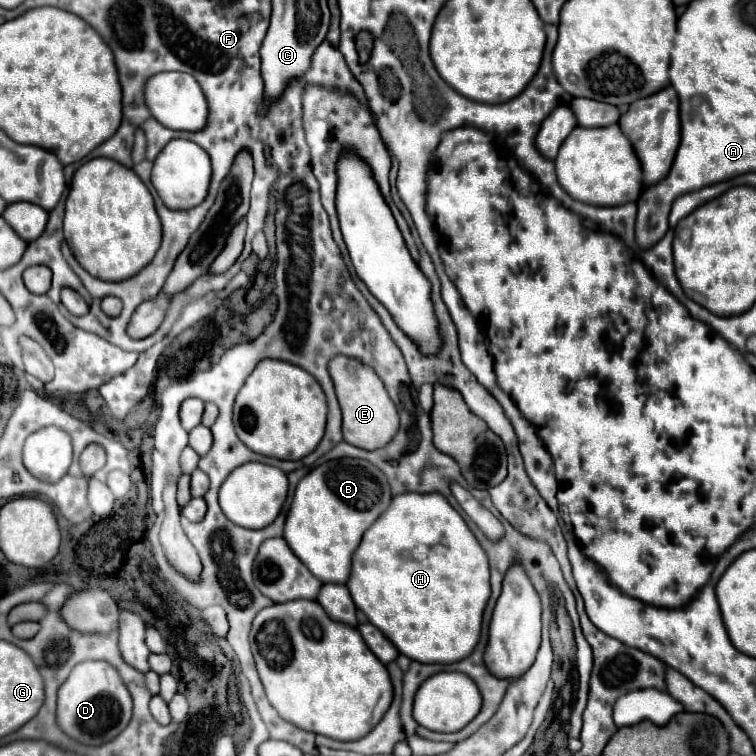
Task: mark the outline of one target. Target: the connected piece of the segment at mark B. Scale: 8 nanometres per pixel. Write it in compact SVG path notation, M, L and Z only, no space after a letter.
M355 458L325 462L299 482L287 514L283 538L321 582L345 584L351 574L351 556L355 548L365 530L389 508L391 498L385 474L371 462Z

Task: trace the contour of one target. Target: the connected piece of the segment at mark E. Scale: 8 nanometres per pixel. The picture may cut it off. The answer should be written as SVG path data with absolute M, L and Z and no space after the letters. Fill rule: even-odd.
M335 356L329 364L329 374L335 382L337 400L343 410L345 442L363 450L377 450L387 446L387 442L395 436L395 430L399 430L399 414L375 370L357 362L355 358Z

